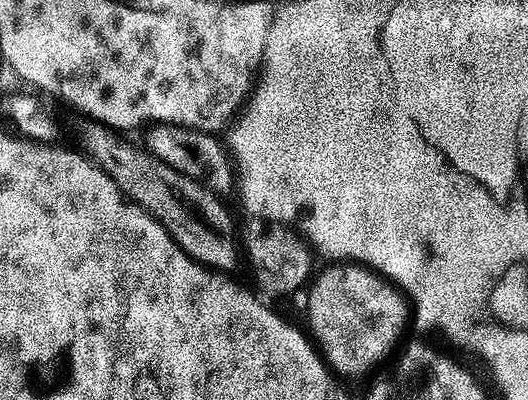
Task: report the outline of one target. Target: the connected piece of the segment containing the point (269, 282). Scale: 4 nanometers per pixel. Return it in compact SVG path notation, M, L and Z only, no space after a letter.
M252 217L247 231L242 231L241 246L245 258L251 261L251 270L263 290L271 294L291 294L294 290L302 291L312 277L312 247L298 229L280 224L272 224L264 219Z

